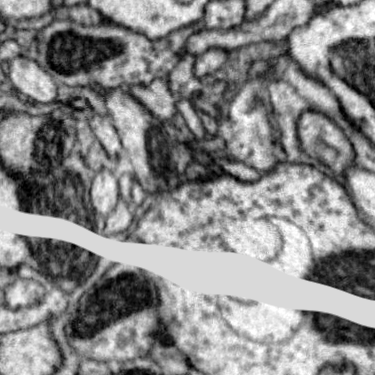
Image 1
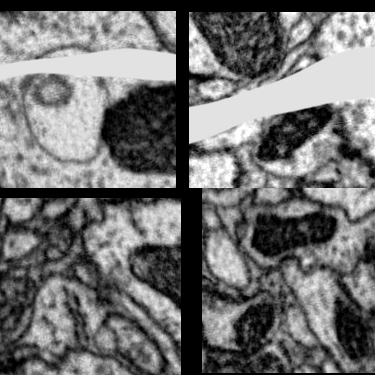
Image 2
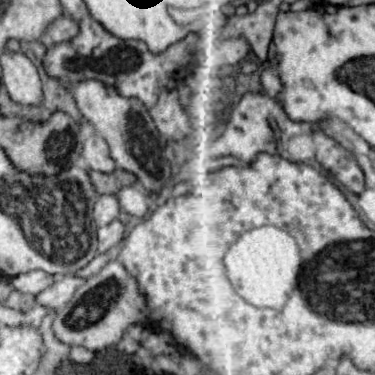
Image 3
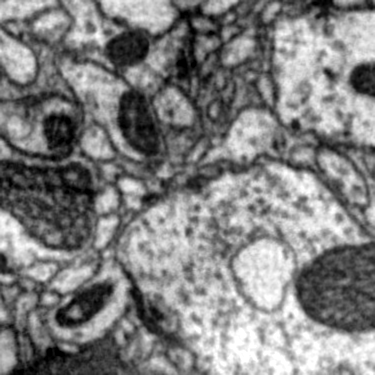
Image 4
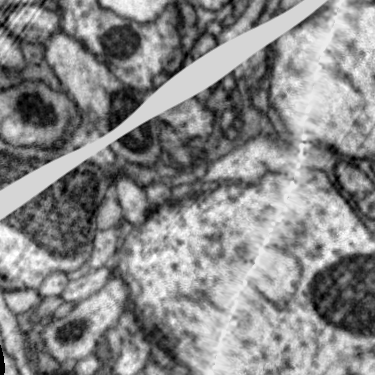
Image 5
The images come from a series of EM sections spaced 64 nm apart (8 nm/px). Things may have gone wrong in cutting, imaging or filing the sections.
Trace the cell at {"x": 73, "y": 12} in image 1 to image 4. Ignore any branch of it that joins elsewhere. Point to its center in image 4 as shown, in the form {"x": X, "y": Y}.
{"x": 50, "y": 29}

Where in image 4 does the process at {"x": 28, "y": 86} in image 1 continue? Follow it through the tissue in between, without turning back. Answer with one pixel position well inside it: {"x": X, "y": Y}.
{"x": 16, "y": 58}

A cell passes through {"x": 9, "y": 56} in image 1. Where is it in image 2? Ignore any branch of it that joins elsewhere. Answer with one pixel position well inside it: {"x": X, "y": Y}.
{"x": 211, "y": 221}

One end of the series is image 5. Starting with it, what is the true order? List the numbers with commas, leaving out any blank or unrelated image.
5, 4, 3, 2, 1

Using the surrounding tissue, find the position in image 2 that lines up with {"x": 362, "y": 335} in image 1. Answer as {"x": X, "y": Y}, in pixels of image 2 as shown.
{"x": 167, "y": 163}

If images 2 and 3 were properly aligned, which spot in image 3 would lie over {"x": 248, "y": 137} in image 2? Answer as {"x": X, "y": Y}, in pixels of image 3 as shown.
{"x": 57, "y": 304}

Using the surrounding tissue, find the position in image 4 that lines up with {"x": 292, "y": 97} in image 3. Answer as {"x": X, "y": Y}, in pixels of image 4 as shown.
{"x": 292, "y": 104}

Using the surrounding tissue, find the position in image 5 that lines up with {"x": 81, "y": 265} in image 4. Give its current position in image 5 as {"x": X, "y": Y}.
{"x": 84, "y": 280}

